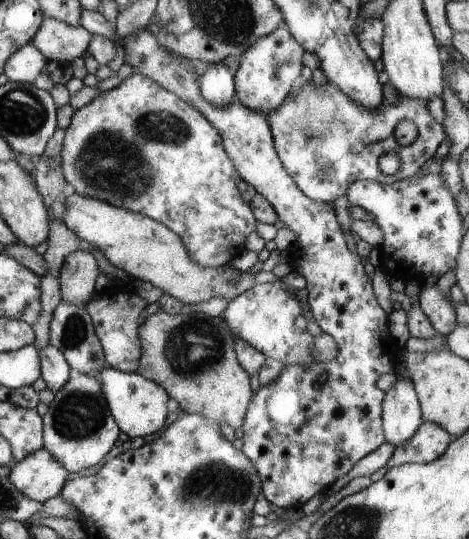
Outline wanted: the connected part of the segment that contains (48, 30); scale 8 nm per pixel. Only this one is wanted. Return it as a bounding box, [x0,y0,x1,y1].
[31,17,92,63]

